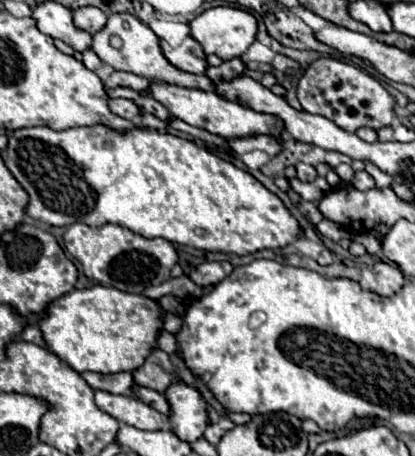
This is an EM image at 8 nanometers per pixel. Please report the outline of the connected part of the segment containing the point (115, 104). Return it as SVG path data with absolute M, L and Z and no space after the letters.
M108 99L108 109L114 113L114 115L120 115L124 119L130 119L134 121L136 125L140 125L140 109L136 107L136 103L128 101L128 99Z

